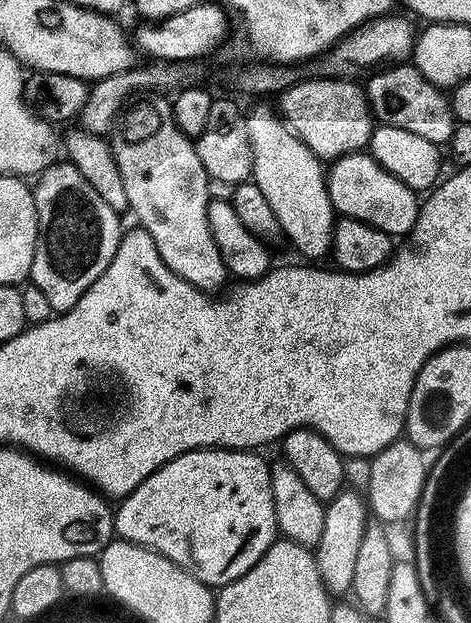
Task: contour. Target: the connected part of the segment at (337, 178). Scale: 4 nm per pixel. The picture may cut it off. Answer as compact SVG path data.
M367 151L351 152L331 161L326 179L330 202L340 216L360 220L393 238L404 238L411 232L420 213L417 193L394 178L394 174L387 172Z

